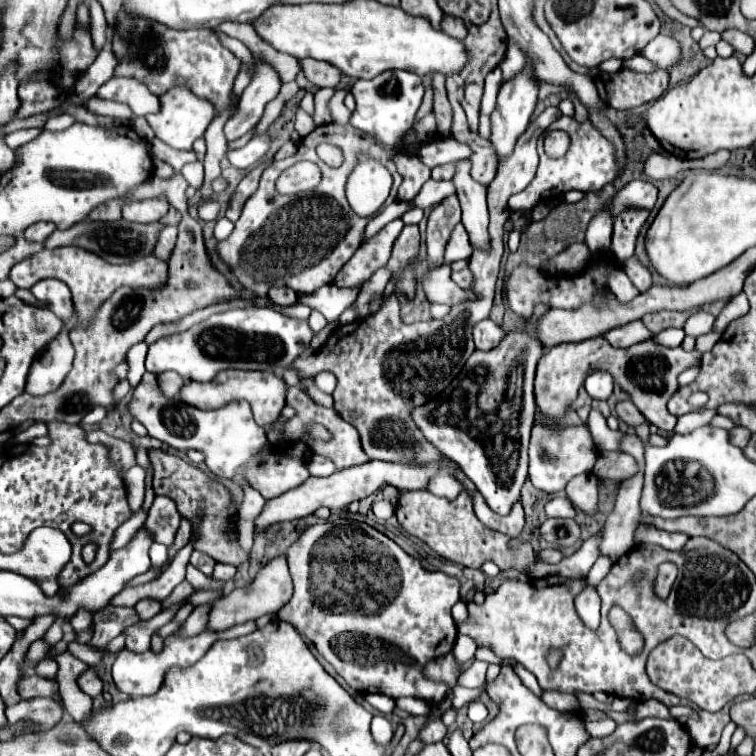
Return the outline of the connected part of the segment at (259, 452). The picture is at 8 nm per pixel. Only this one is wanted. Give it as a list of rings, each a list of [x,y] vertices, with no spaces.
[[[146,372],[142,382],[134,390],[128,404],[128,412],[134,420],[146,426],[148,434],[176,450],[200,450],[206,456],[206,466],[218,478],[234,478],[238,470],[244,472],[248,484],[258,490],[266,500],[276,498],[308,480],[308,464],[302,458],[290,458],[266,448],[266,432],[256,426],[248,402],[232,402],[216,410],[200,410],[182,402],[180,398],[168,398],[160,386],[158,376]]]

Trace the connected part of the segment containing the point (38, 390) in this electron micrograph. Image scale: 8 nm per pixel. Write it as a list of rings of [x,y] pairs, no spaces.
[[[64,330],[64,334],[60,334],[60,338],[56,338],[56,342],[52,342],[52,346],[48,346],[48,350],[44,350],[36,362],[32,362],[32,374],[28,374],[26,392],[40,396],[56,390],[56,386],[64,382],[68,370],[72,368],[72,358],[74,348],[68,338],[68,330]]]

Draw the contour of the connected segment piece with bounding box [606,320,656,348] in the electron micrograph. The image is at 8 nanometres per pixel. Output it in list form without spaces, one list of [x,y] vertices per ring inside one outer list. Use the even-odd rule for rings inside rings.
[[[636,320],[636,322],[630,322],[626,324],[624,328],[616,328],[616,330],[610,330],[610,334],[606,336],[608,342],[614,342],[614,346],[620,346],[620,348],[628,348],[640,340],[650,340],[654,338],[656,334],[650,332],[642,320]]]

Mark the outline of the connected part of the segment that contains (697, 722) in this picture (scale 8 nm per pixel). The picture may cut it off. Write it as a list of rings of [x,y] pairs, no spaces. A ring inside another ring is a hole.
[[[722,708],[718,712],[704,712],[696,710],[698,718],[688,718],[686,730],[690,732],[692,740],[700,748],[716,746],[722,734],[722,728],[728,724],[728,708]]]

